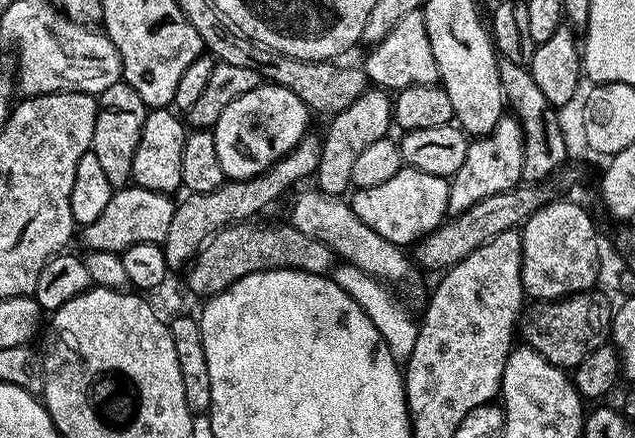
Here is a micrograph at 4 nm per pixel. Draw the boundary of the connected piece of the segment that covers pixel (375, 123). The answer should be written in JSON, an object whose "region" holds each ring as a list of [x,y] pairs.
{"region":[[[377,86],[367,87],[366,92],[356,98],[356,102],[352,102],[352,106],[333,113],[329,117],[330,125],[327,126],[326,133],[321,133],[320,136],[322,149],[316,173],[317,191],[329,196],[345,197],[351,191],[352,169],[356,167],[361,152],[367,146],[372,146],[372,142],[380,142],[391,135],[393,119],[394,105],[391,93]]]}

